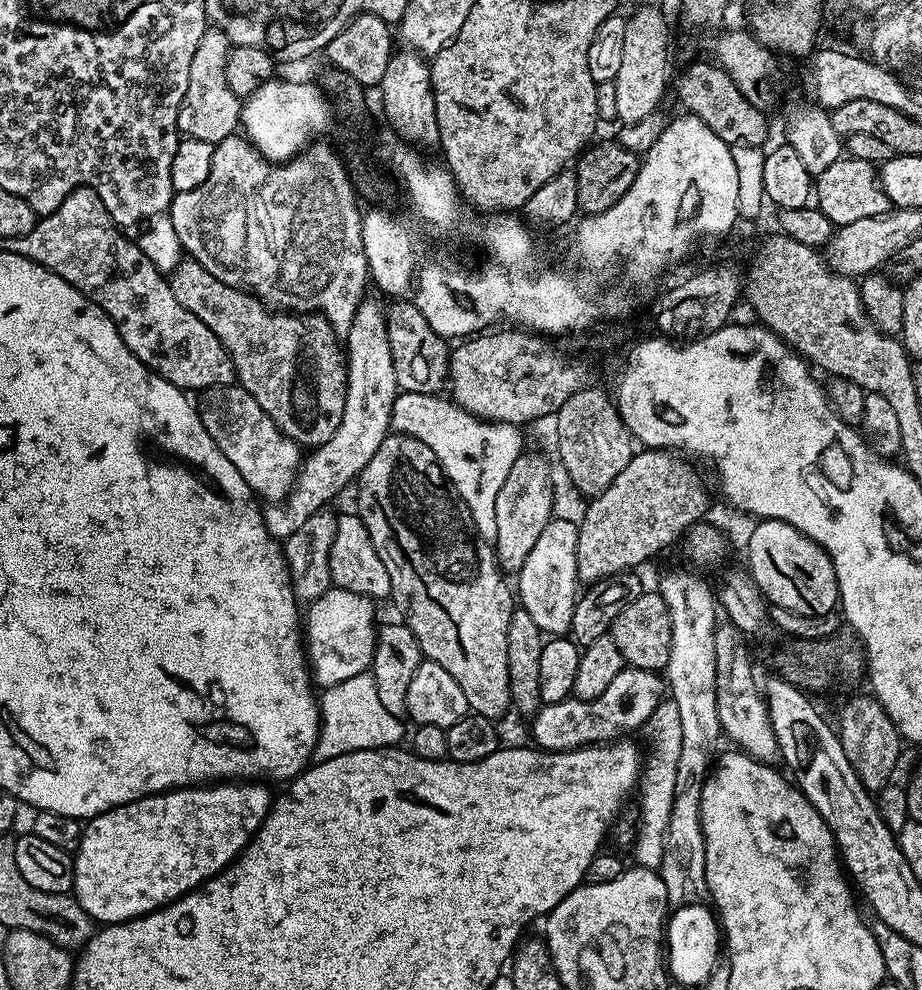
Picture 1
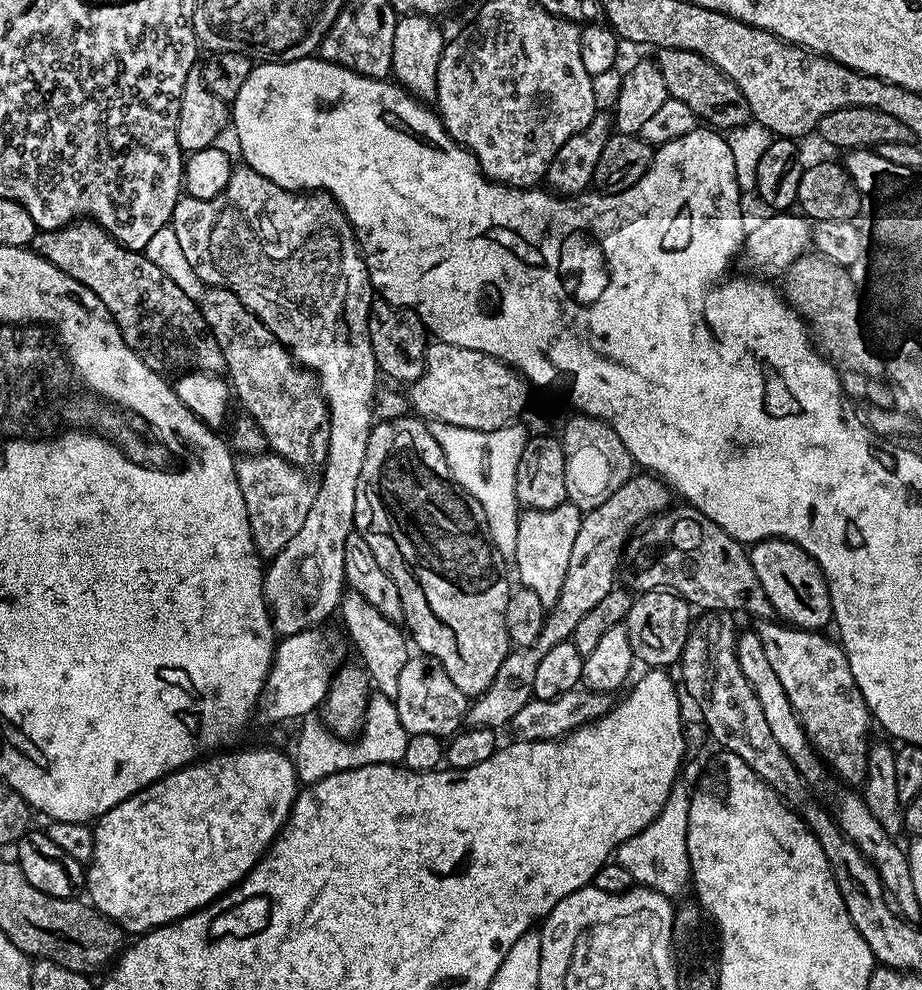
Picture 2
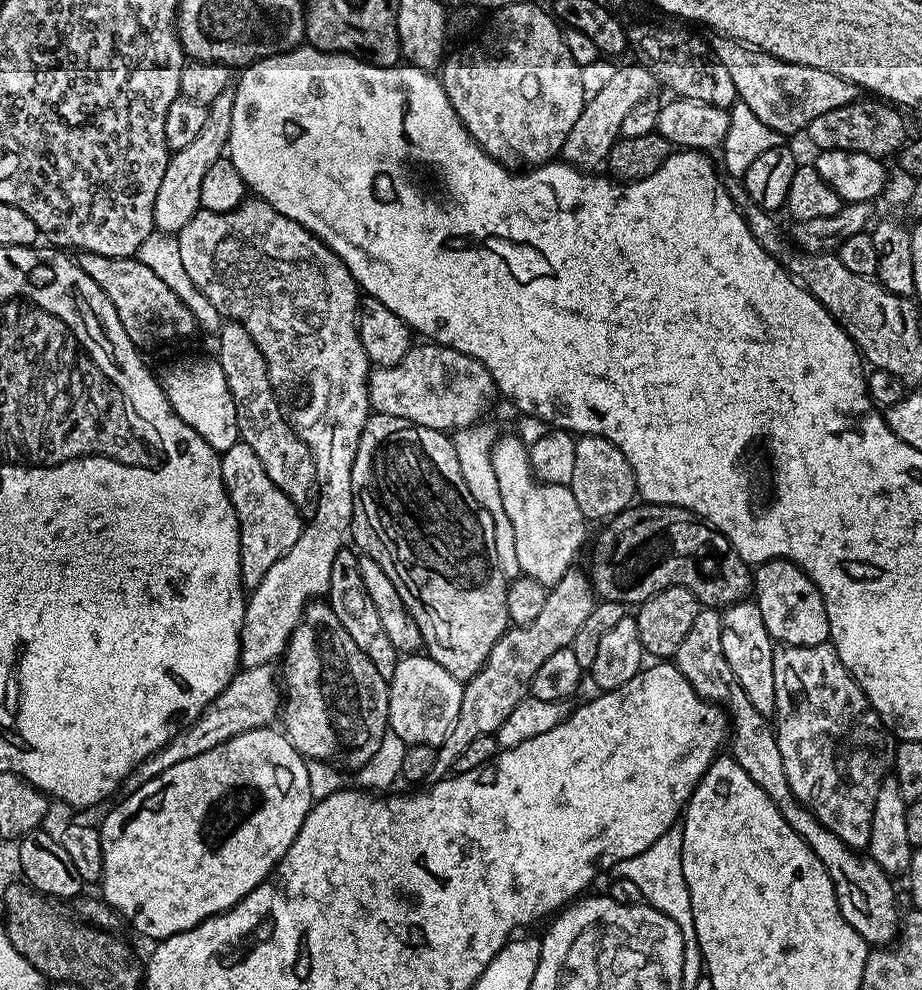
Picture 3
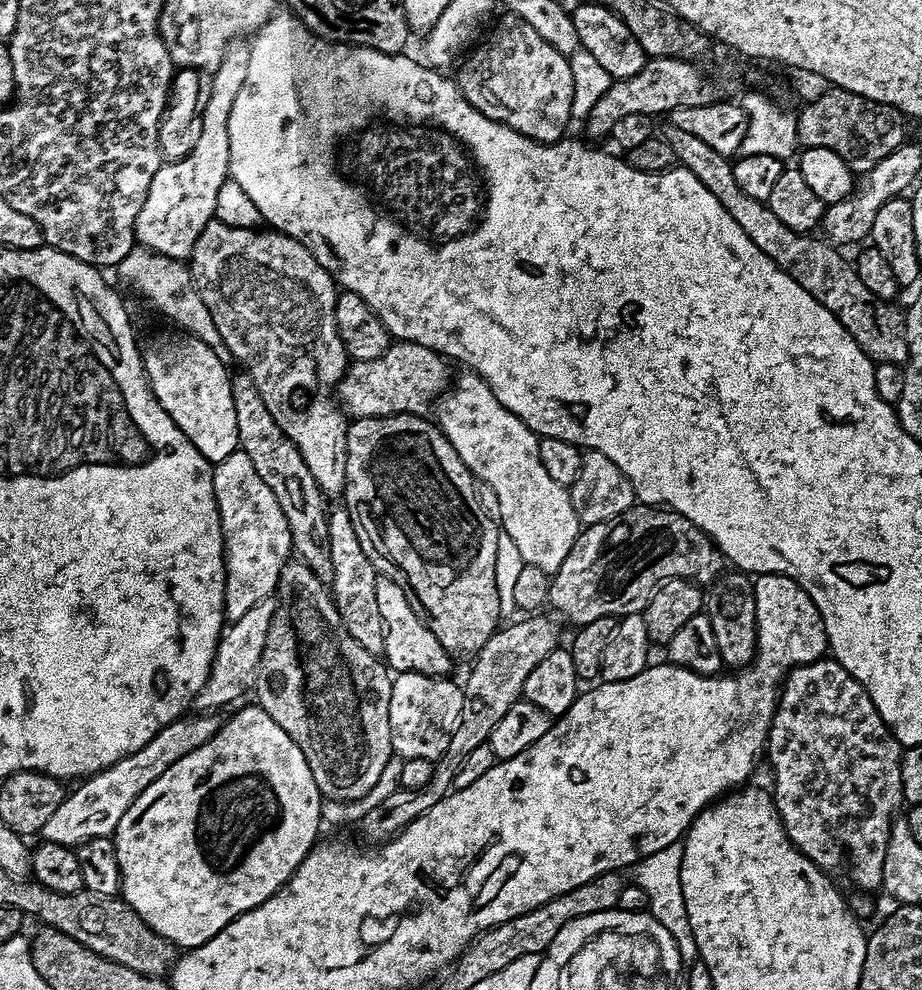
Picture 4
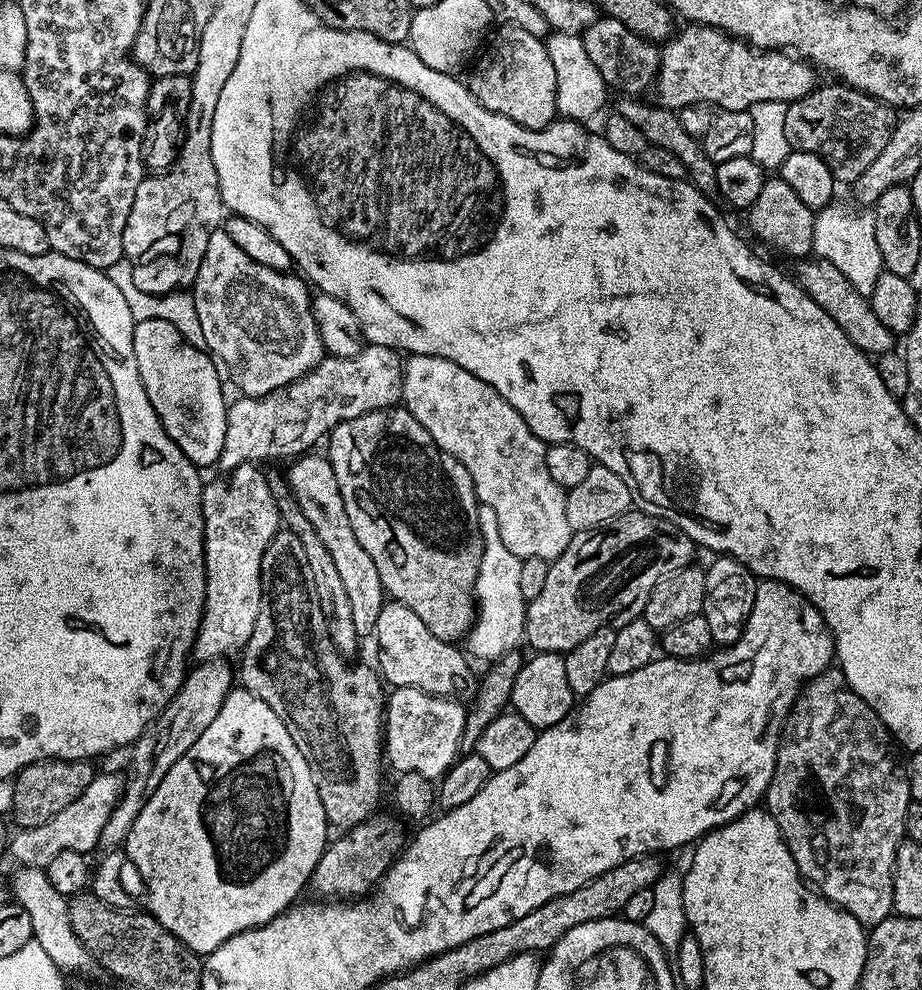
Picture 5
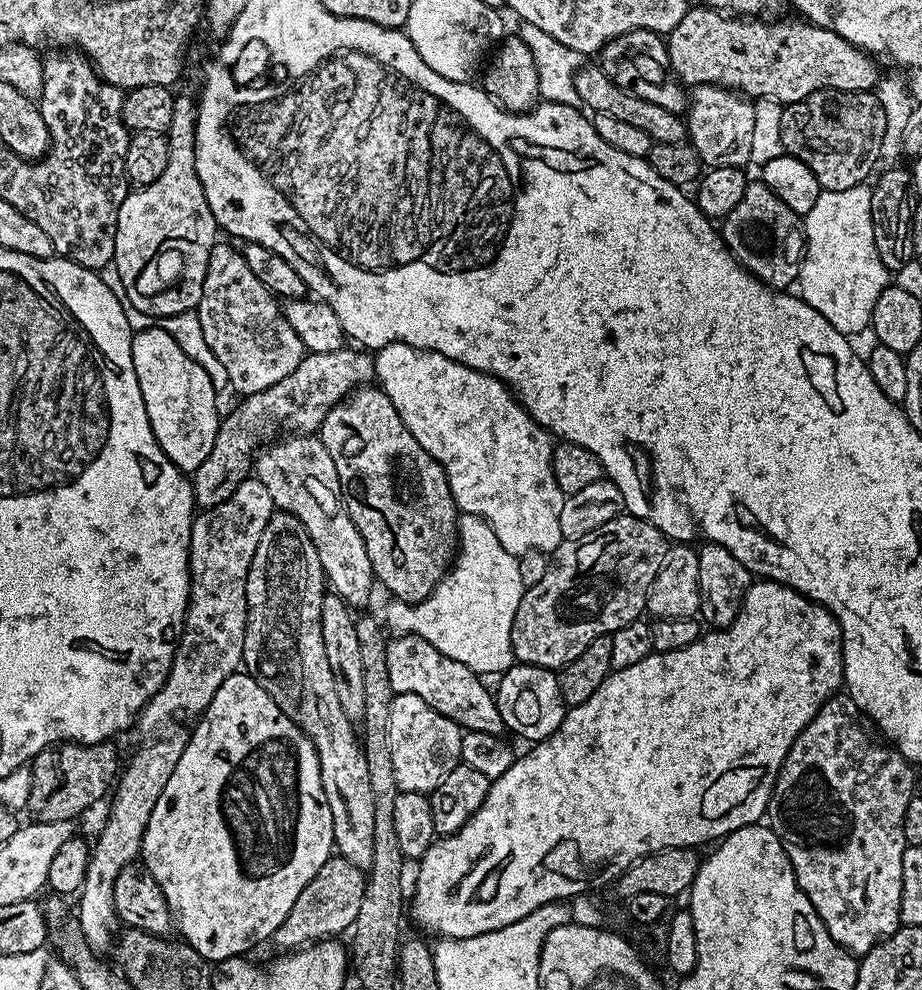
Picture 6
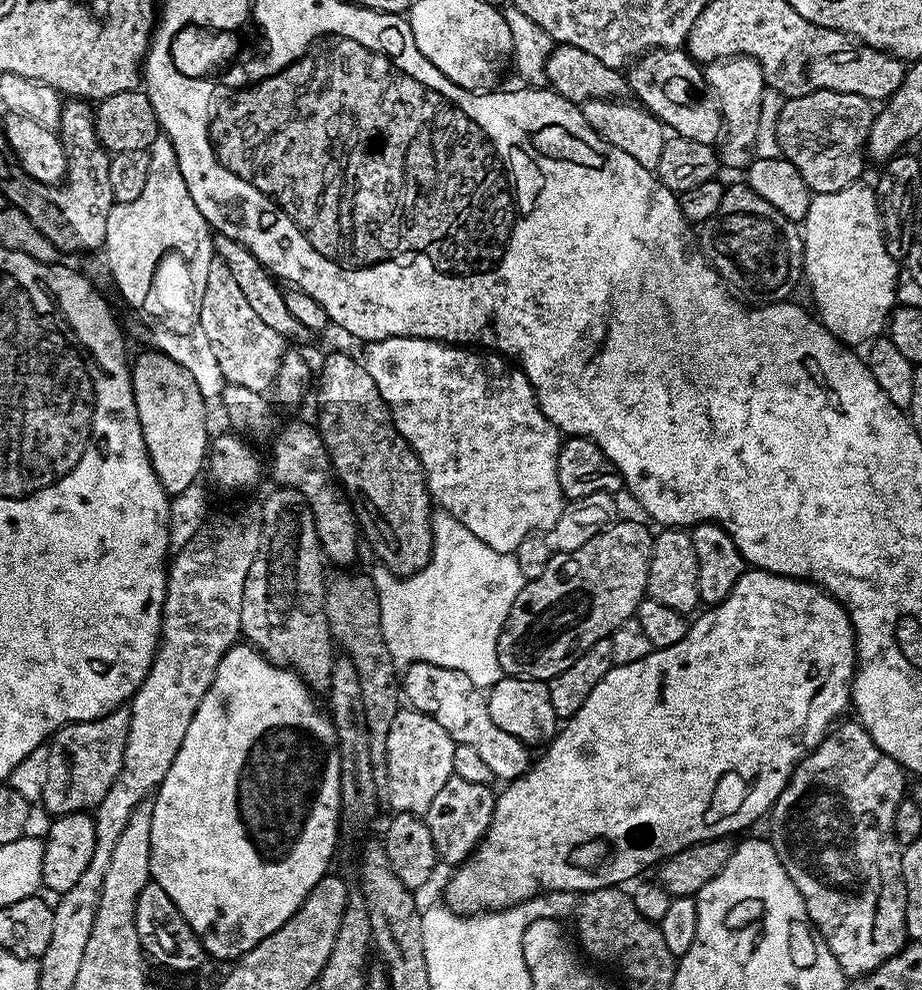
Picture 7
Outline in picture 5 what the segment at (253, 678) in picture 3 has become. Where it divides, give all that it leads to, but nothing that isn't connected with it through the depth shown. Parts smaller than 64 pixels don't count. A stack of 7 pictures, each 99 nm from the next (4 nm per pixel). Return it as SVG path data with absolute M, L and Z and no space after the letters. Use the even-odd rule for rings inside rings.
M104 772L101 774L93 775L92 781L90 782L90 786L86 786L86 790L82 790L82 798L78 798L74 802L70 802L70 806L66 806L66 810L58 810L58 814L54 814L54 818L50 818L46 822L42 822L38 826L34 826L33 828L20 828L19 831L11 837L10 840L10 856L13 856L14 859L17 861L15 862L17 865L20 866L27 866L29 868L42 868L47 869L48 863L50 862L50 858L54 858L54 854L62 854L62 850L74 850L75 852L82 852L85 854L91 853L91 848L94 849L99 845L100 843L100 835L102 834L102 826L106 826L106 818L110 818L110 814L112 811L116 808L116 802L120 798L120 793L124 790L124 782L125 777L123 775L120 776L116 772Z

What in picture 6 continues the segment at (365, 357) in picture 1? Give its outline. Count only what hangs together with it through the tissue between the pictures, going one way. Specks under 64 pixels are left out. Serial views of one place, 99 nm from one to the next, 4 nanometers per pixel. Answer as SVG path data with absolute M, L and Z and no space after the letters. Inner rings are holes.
M255 478L241 482L238 490L213 508L205 508L192 521L190 534L190 550L188 551L188 609L184 611L184 629L176 642L176 653L163 686L150 698L146 707L140 709L138 728L148 734L156 734L167 729L171 720L179 716L192 716L203 713L210 706L218 686L226 682L233 672L241 667L244 658L244 627L248 621L248 603L246 602L246 578L250 570L250 562L254 562L254 550L258 550L258 542L262 539L262 530L266 530L266 522L270 522L272 513L277 511L266 486Z

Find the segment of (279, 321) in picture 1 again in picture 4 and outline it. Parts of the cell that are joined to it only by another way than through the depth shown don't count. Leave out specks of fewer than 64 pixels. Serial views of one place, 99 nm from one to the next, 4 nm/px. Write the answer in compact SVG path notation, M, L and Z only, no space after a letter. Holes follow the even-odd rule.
M250 382L233 383L234 414L238 418L238 438L240 448L254 462L254 470L258 470L258 478L274 490L274 498L278 498L278 506L282 506L282 514L286 514L286 522L292 539L292 551L304 561L313 574L326 586L331 585L334 578L334 562L330 558L330 530L328 529L329 513L324 512L326 497L320 491L314 474L310 474L310 466L302 458L296 444L274 422L270 410L266 410L266 402L258 394L258 390Z

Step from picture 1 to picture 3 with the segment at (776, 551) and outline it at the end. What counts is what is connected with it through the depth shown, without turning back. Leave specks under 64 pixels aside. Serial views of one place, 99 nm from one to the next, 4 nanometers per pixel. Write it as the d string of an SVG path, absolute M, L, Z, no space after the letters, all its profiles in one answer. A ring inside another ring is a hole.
M767 560L765 564L755 565L754 568L754 592L758 597L760 605L760 613L762 614L762 622L766 622L766 630L772 635L773 641L779 642L781 645L789 644L790 646L818 646L825 643L829 639L828 619L826 618L826 606L822 594L818 590L818 586L804 573L797 564L791 564L789 560Z

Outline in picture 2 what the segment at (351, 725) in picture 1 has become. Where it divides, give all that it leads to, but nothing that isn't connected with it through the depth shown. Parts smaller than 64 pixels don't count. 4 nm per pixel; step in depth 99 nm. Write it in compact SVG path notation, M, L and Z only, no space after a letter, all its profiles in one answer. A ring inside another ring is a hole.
M379 694L369 695L364 726L355 742L337 736L327 727L319 727L302 729L300 737L296 740L296 752L294 751L296 778L304 786L318 782L330 774L354 770L358 766L400 764L406 754L406 742L410 735L398 718L395 699Z

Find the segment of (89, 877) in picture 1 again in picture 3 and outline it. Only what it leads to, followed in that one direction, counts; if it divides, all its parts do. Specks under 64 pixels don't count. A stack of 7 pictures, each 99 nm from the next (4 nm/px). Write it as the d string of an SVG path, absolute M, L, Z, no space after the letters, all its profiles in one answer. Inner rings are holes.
M269 726L246 730L230 738L230 742L222 742L222 746L206 750L206 754L198 754L198 758L186 758L186 762L170 766L170 770L136 786L140 788L134 789L121 804L113 803L113 808L105 814L104 821L99 821L103 876L98 881L98 888L104 891L101 892L102 899L127 923L129 920L134 931L149 936L152 942L159 942L167 936L198 926L206 918L220 915L221 912L234 907L242 898L246 898L246 894L250 894L250 890L254 890L263 880L267 880L268 875L276 869L276 863L283 858L286 850L290 850L294 838L298 838L298 830L302 830L302 822L306 822L306 814L312 809L314 797L310 790L310 774L305 757L288 741L283 731L275 732L274 729L275 727Z

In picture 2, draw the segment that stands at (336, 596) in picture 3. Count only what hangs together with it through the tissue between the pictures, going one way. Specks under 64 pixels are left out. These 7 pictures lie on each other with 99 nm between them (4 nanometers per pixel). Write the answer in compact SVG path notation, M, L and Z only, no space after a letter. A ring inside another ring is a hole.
M351 590L345 591L340 599L339 616L349 638L356 643L356 652L361 660L359 663L368 673L371 687L381 696L395 698L398 694L398 677L402 675L402 666L406 666L410 655L410 640L405 629L399 623L378 614L378 610L374 610L374 606L370 606L362 594Z

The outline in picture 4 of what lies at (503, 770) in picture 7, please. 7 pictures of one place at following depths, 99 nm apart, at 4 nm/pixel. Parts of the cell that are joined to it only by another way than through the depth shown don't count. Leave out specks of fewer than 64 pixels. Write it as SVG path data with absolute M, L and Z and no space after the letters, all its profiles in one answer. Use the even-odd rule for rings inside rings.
M380 574L376 577L378 614L384 623L384 655L387 667L393 673L421 672L427 676L447 677L454 663L453 657L440 645L438 638L424 624L420 615L410 606L408 594L397 580Z

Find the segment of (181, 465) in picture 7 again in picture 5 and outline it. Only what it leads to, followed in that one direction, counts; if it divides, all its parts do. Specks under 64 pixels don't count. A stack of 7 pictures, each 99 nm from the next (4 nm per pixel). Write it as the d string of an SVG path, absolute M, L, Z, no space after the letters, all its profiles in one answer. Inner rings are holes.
M146 318L136 320L134 326L134 358L138 362L138 374L142 378L142 386L150 398L150 406L158 414L164 432L197 466L215 465L222 454L222 446L226 438L226 414L228 404L224 400L225 385L218 378L218 364L203 347L191 344L183 334L170 322L162 322L162 318Z

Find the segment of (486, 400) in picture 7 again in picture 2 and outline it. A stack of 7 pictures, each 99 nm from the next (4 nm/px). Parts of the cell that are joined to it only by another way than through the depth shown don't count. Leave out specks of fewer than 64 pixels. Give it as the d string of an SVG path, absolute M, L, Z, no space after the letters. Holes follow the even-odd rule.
M565 502L552 510L538 510L537 512L528 510L520 517L518 526L518 550L514 567L520 575L519 583L525 588L534 590L538 594L538 602L547 610L558 602L558 594L562 594L562 582L566 579L566 569L570 563L570 549L574 547L574 538L578 535L578 526L580 525L581 511L571 502Z

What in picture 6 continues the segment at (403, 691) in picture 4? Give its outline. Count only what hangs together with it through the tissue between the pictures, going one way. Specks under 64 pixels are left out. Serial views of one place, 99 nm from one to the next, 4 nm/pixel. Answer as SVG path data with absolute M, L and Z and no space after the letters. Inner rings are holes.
M396 694L390 702L390 759L394 761L394 778L396 785L402 792L423 792L430 794L454 770L454 766L461 763L462 729L446 714L438 714L434 706L422 702L418 694Z

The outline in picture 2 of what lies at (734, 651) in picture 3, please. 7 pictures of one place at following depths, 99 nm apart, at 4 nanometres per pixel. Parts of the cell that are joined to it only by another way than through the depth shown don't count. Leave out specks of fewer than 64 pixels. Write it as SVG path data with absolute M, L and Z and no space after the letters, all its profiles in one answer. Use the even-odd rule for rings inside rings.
M755 630L741 631L737 635L736 653L738 666L742 666L742 674L746 674L746 682L750 682L754 694L758 694L758 702L762 702L762 714L766 714L766 722L770 725L778 746L786 750L786 758L794 762L794 766L805 780L815 782L815 780L822 779L824 772L826 773L825 765L808 740L800 719L794 714L794 706L790 706L790 698L786 698L786 690L782 690L782 682L778 682L778 674L774 674L774 670L770 667L770 661L766 659L766 654L762 651L762 642L758 642L758 634Z

